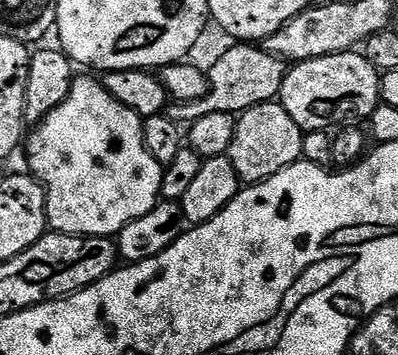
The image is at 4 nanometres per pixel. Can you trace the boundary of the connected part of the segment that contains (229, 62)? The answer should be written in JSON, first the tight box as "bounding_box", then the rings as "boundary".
{"bounding_box":[167,43,287,123],"boundary":[[[233,43],[230,46],[213,66],[208,66],[209,90],[204,99],[195,103],[170,104],[167,109],[170,119],[178,123],[192,123],[211,111],[240,115],[256,105],[278,100],[287,72],[286,62],[253,43]]]}

